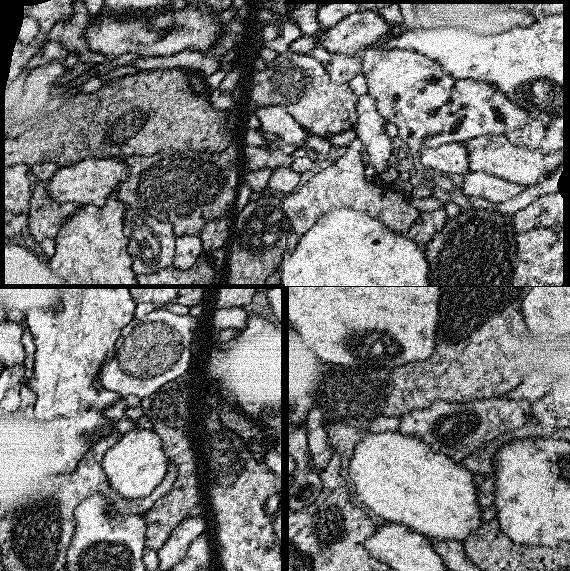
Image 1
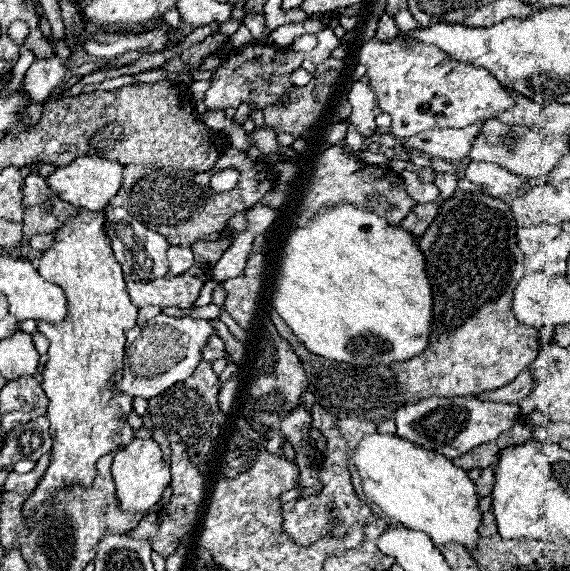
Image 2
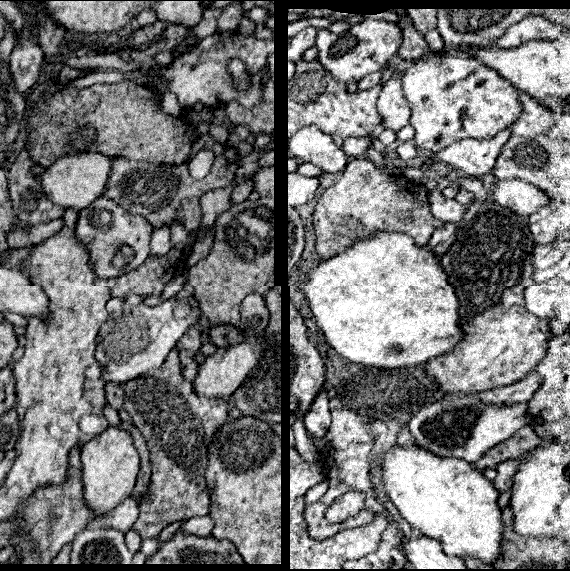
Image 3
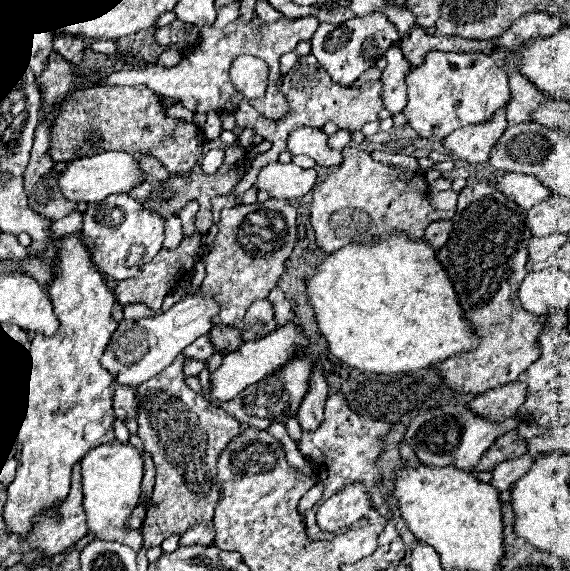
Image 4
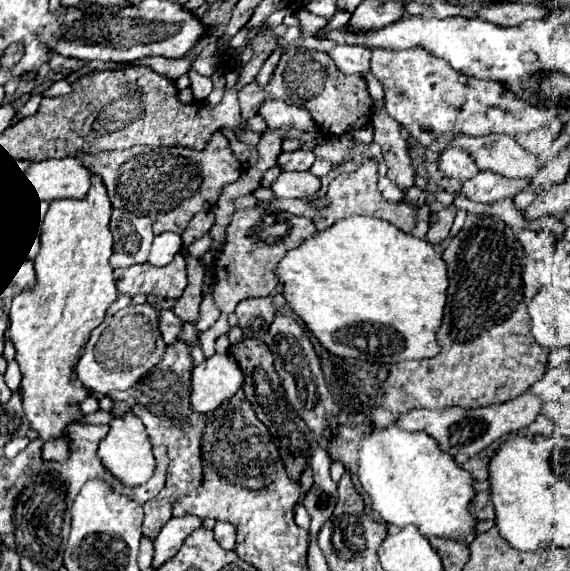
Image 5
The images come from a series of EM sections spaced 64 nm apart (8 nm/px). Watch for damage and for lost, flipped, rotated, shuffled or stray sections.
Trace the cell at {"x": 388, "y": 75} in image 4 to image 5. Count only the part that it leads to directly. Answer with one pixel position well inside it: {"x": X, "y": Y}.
{"x": 400, "y": 169}

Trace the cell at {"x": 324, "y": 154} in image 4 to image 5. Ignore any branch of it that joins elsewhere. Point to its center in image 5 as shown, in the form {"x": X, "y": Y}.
{"x": 277, "y": 113}

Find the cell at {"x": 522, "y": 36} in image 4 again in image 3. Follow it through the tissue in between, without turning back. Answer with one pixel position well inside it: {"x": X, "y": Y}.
{"x": 532, "y": 28}

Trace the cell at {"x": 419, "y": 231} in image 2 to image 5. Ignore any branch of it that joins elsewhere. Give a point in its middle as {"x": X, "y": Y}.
{"x": 441, "y": 219}

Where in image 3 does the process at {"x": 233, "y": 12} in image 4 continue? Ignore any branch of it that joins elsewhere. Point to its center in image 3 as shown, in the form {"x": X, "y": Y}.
{"x": 208, "y": 26}

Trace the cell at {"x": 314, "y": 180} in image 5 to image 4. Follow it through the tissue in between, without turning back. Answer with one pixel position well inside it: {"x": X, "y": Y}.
{"x": 290, "y": 182}

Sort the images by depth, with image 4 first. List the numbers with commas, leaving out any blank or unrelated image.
4, 3, 2, 1, 5

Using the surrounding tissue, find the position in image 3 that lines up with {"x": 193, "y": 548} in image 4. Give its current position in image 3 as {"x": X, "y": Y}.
{"x": 188, "y": 541}

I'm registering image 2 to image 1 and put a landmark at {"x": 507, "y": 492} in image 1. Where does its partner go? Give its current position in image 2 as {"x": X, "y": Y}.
{"x": 499, "y": 489}

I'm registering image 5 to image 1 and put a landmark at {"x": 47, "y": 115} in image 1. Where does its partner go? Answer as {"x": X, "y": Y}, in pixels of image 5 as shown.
{"x": 25, "y": 114}

